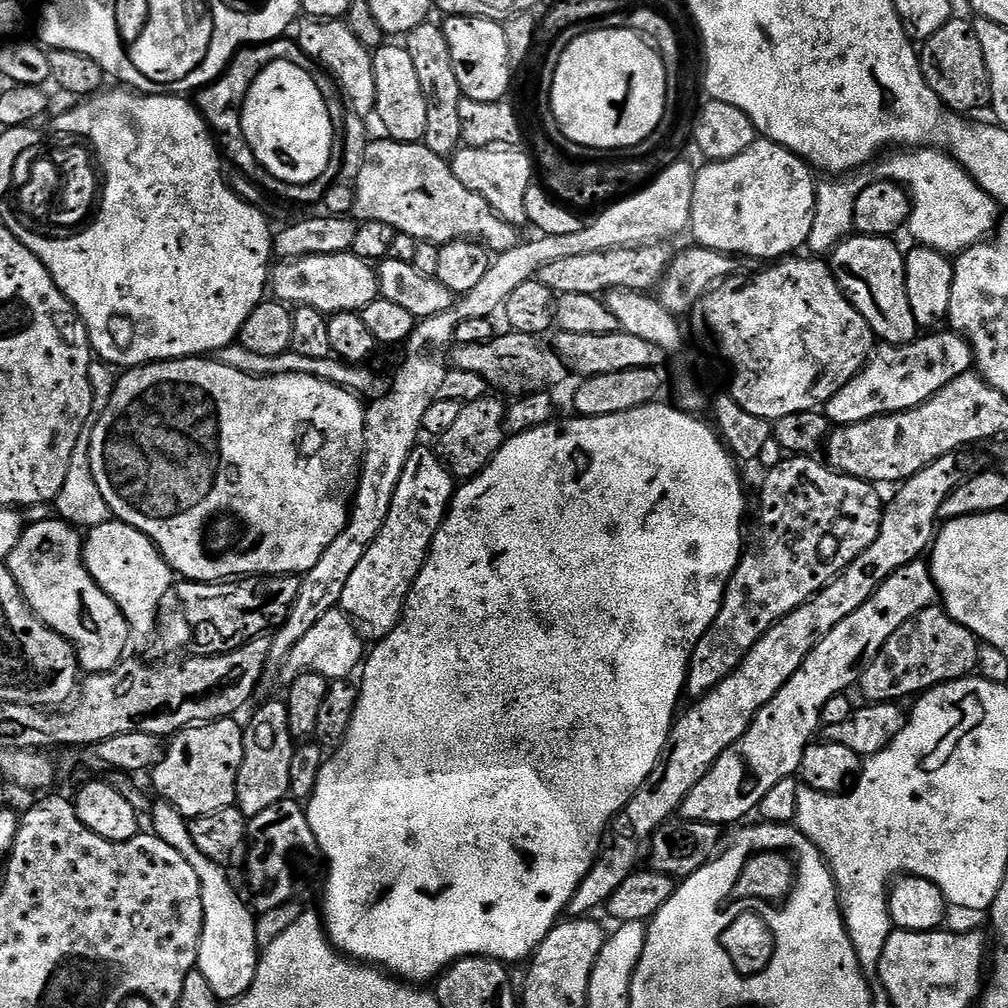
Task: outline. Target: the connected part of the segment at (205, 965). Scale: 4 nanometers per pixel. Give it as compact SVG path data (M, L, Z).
M156 802L152 808L151 831L162 838L168 846L174 846L190 866L194 866L194 874L198 874L200 893L202 894L202 910L204 925L200 949L196 959L196 968L206 974L206 982L214 989L214 994L222 1002L237 1000L250 990L254 982L256 967L260 965L260 952L256 942L256 916L246 903L237 885L228 881L225 865L215 864L198 846L194 846L194 838L188 829L189 821L170 803Z

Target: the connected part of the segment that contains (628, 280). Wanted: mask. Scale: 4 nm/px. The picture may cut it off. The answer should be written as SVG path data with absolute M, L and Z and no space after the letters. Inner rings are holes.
M664 246L615 248L594 254L580 254L575 258L562 258L558 262L549 262L540 268L538 281L556 296L566 294L600 296L611 292L614 288L624 288L628 292L644 294L655 289L664 279L669 263L670 252L667 252Z

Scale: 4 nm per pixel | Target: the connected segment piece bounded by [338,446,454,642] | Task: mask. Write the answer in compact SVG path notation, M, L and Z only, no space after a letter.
M423 446L413 448L410 456L406 458L406 464L402 466L402 476L398 478L398 488L394 490L394 500L390 512L386 514L386 522L382 522L382 530L378 530L374 542L370 542L362 562L354 566L354 574L350 574L350 579L346 581L338 605L339 611L345 612L357 625L364 627L362 635L365 641L384 640L386 634L390 634L390 630L394 630L394 626L400 622L404 604L408 601L408 592L422 570L428 548L432 545L434 534L440 529L453 495L454 478L441 464L435 451L428 449L427 452Z

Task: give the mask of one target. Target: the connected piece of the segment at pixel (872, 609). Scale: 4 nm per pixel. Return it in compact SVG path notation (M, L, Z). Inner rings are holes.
M923 559L910 562L899 568L881 586L871 598L850 618L842 618L826 638L814 646L814 650L802 662L802 666L762 706L762 710L756 712L754 722L726 751L721 754L710 766L710 770L700 779L698 786L690 790L690 794L680 803L679 815L685 820L697 820L698 822L710 822L727 826L727 824L739 825L743 816L748 816L759 809L762 798L766 793L782 782L782 778L796 776L800 770L802 754L806 754L808 745L813 743L815 734L821 727L820 711L830 698L839 696L849 691L848 687L859 681L864 667L874 659L878 650L914 614L918 614L923 608L933 607L937 599L936 583L932 580L932 569Z

